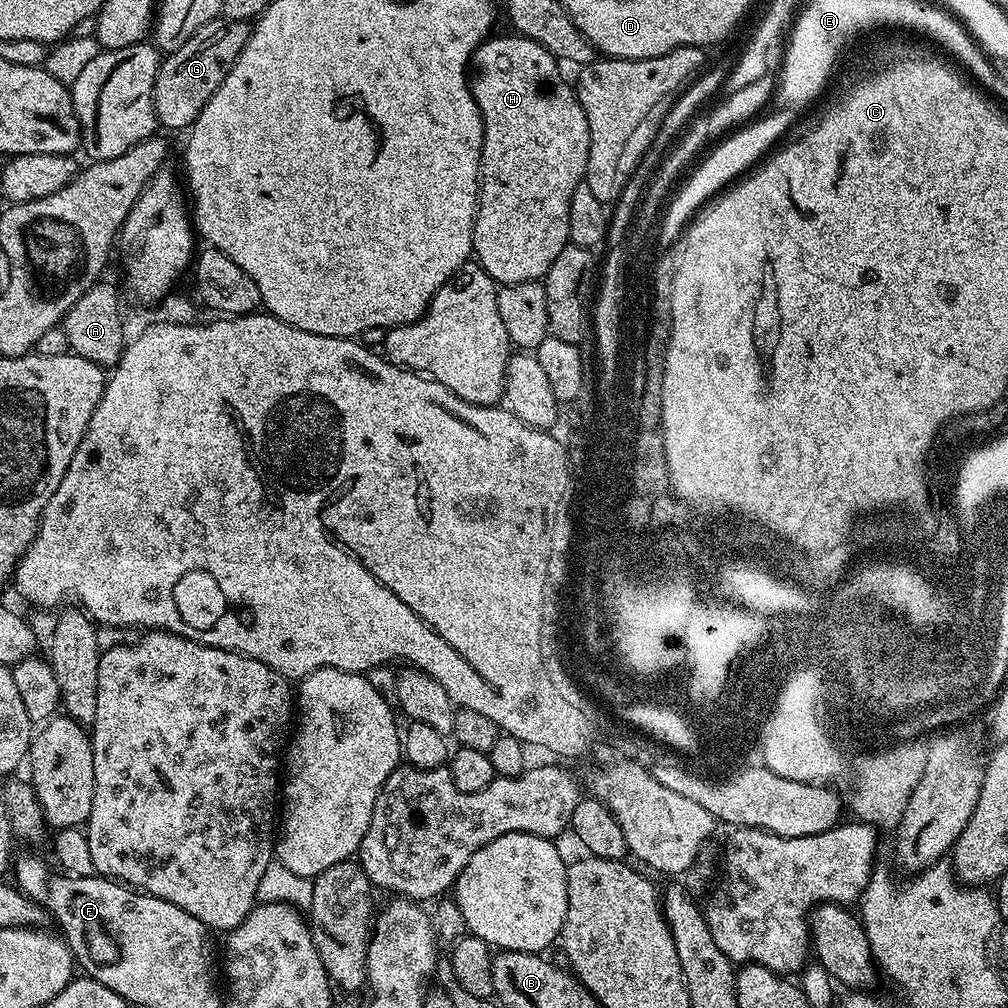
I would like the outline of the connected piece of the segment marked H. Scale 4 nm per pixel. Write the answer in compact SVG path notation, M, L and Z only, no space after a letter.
M519 34L511 35L493 35L476 49L474 75L470 80L472 97L476 99L476 105L484 123L484 141L482 142L482 154L480 155L480 198L476 206L472 250L475 263L479 264L485 274L500 286L521 284L531 280L543 281L545 274L548 273L550 266L554 262L554 258L558 258L558 254L562 254L562 250L569 244L570 198L574 198L574 190L585 179L588 170L588 155L590 154L590 126L586 122L586 114L582 110L580 99L576 96L575 87L571 83L567 84L564 81L564 76L560 73L561 65L556 57L551 56L542 45L530 38Z

